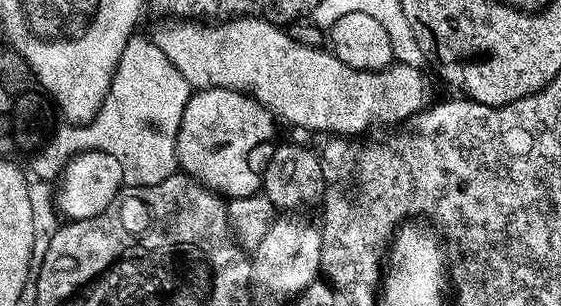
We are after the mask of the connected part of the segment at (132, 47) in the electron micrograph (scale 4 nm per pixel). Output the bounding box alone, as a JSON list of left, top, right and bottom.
[30,35,192,187]

